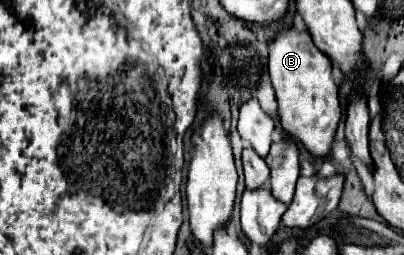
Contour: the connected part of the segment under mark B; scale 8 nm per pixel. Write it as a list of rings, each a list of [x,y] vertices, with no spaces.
[[[286,27],[268,43],[268,71],[276,91],[284,131],[296,137],[314,157],[326,157],[332,151],[334,133],[342,117],[330,59],[312,43],[308,31]]]

